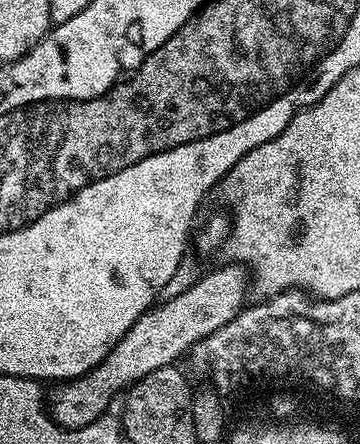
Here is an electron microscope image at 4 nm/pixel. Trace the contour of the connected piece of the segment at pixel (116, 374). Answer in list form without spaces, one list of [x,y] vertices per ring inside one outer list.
[[[225,262],[222,268],[217,268],[214,272],[207,273],[206,276],[198,275],[195,283],[186,292],[178,292],[165,298],[169,300],[162,299],[160,302],[154,303],[153,307],[147,309],[138,318],[135,326],[131,326],[131,330],[127,330],[127,334],[123,334],[123,338],[119,338],[119,342],[111,350],[111,354],[107,354],[107,358],[103,358],[103,362],[99,362],[99,366],[95,366],[78,380],[66,380],[58,383],[54,387],[57,389],[50,396],[48,393],[48,415],[52,416],[53,421],[61,428],[82,428],[106,415],[110,411],[109,403],[116,398],[117,392],[118,396],[124,393],[136,380],[142,380],[147,374],[151,374],[151,370],[176,365],[177,359],[184,352],[186,355],[203,338],[215,334],[215,330],[227,326],[227,322],[235,319],[246,307],[245,288],[247,292],[250,284],[250,277],[242,265],[236,262]]]

